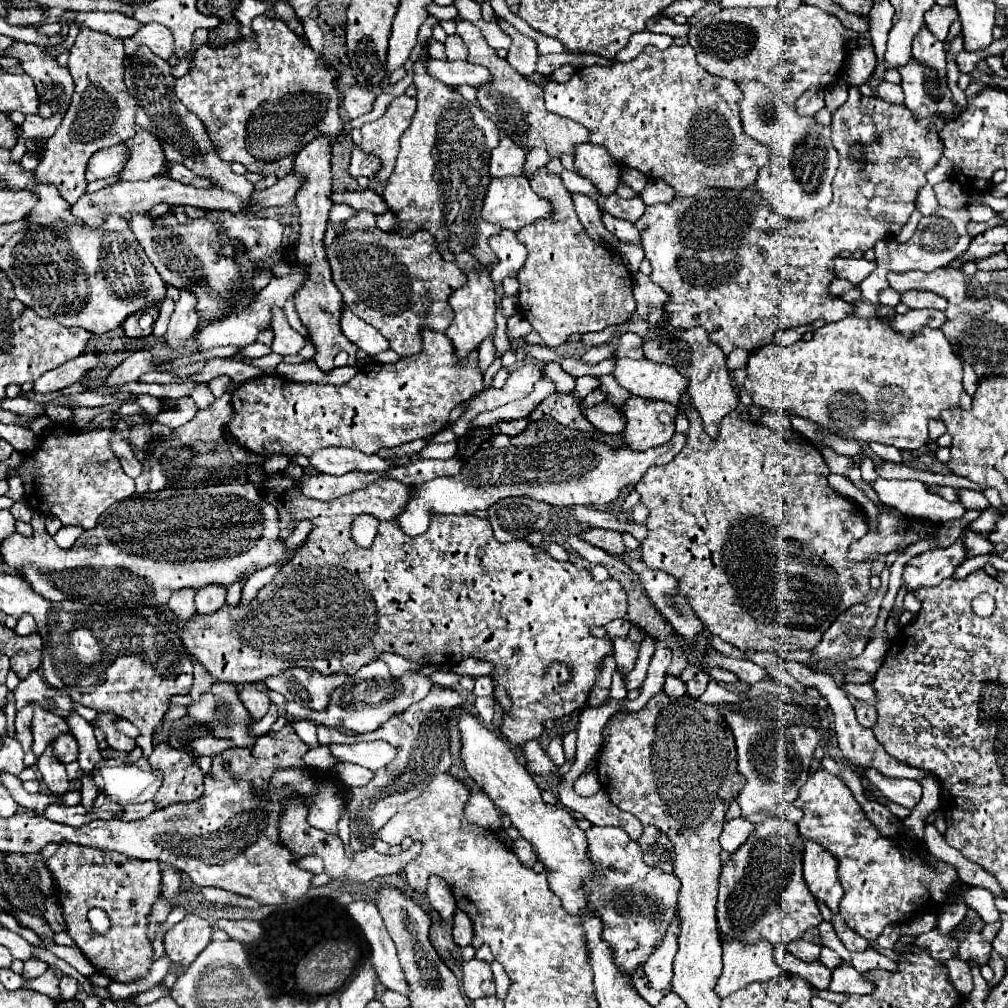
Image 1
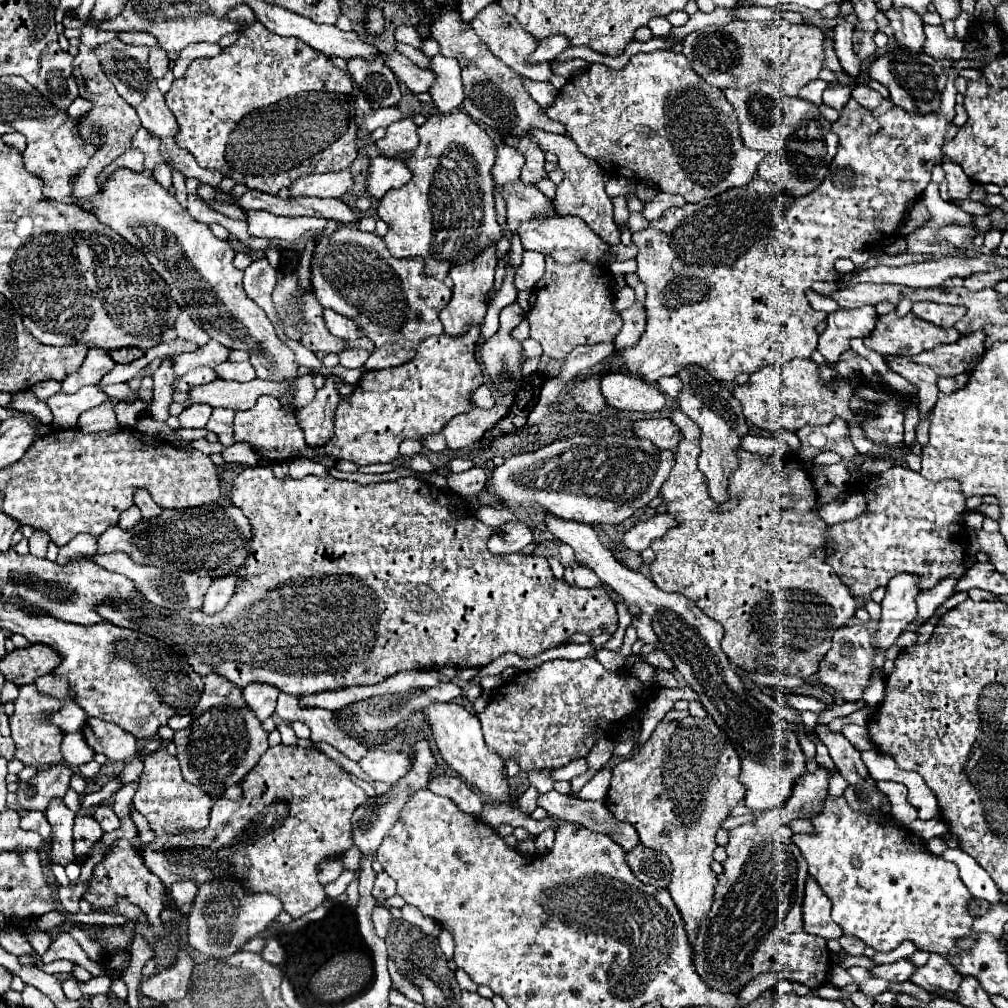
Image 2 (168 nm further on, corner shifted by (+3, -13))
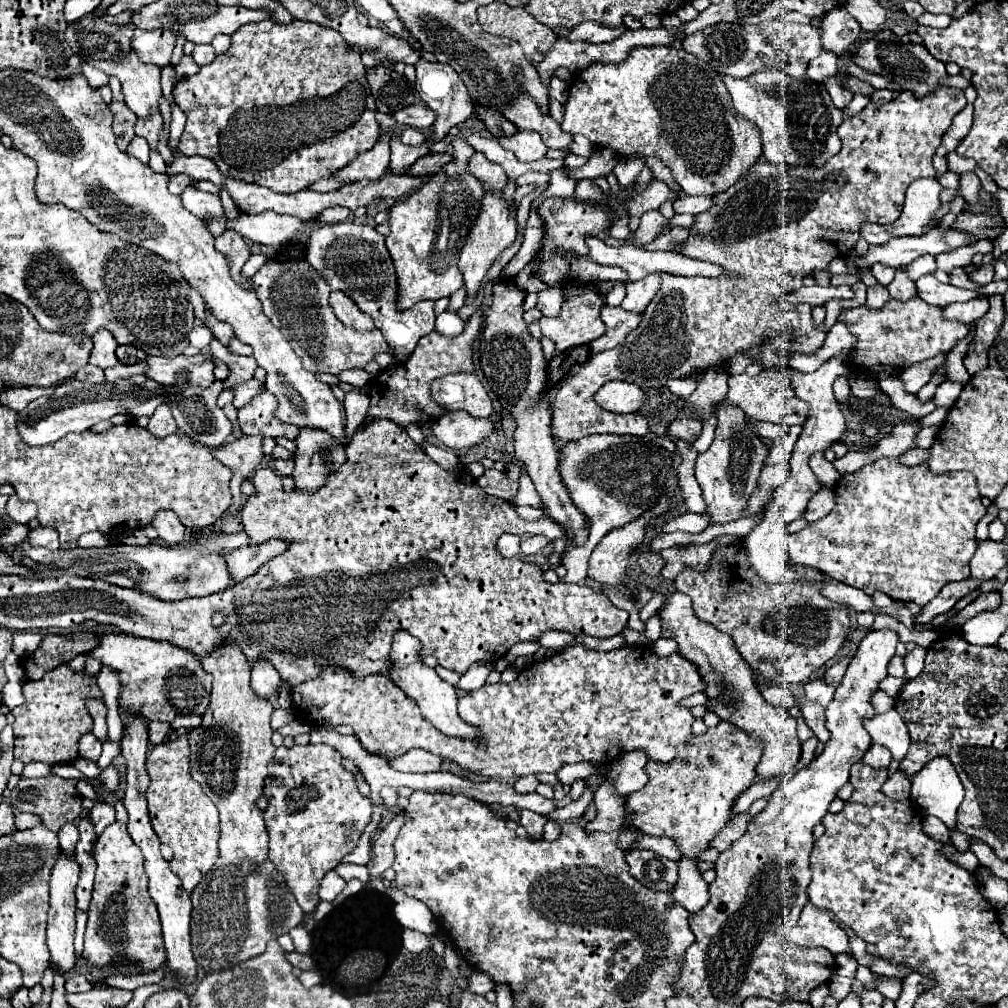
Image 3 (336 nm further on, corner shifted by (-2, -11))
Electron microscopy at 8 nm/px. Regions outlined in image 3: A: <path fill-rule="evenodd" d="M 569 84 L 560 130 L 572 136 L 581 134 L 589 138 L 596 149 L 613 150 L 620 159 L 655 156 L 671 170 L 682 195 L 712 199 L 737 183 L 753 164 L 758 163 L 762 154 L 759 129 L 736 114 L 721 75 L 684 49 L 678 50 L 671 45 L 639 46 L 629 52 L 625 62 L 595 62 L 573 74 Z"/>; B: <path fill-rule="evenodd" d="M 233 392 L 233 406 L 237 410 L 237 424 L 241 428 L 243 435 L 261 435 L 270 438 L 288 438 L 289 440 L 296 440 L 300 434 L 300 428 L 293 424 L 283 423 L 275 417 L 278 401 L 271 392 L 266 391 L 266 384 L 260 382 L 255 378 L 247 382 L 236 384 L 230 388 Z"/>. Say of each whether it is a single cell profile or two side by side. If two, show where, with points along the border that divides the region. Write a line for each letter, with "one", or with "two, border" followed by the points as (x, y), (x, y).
A: one
B: two, border (265, 391), (257, 394), (238, 409)

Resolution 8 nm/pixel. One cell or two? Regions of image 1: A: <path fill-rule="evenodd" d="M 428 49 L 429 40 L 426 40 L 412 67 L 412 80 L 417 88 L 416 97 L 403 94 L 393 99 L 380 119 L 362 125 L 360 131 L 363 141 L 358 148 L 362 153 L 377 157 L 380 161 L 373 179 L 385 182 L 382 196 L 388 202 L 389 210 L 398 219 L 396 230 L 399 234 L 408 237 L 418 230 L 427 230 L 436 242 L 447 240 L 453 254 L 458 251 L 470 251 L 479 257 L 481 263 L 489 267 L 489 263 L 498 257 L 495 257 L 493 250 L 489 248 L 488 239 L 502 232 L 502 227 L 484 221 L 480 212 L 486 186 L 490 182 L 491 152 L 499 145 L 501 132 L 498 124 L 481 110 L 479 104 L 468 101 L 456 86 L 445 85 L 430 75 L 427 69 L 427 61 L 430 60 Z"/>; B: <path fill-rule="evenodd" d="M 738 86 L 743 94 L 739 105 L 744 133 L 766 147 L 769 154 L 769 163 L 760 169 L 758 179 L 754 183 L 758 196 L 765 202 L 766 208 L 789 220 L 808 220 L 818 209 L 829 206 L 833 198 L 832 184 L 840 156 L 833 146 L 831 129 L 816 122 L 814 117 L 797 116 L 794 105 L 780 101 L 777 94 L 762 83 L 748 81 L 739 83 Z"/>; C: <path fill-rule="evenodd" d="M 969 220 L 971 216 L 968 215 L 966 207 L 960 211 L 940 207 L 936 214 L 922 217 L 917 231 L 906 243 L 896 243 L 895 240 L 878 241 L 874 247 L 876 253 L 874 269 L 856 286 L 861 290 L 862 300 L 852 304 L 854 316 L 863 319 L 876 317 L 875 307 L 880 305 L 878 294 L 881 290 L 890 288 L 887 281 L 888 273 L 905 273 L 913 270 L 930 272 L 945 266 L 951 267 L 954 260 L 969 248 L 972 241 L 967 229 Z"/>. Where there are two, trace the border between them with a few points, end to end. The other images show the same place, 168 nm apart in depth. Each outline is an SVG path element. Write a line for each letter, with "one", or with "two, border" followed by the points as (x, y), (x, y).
A: two, border (416, 97), (416, 109), (399, 137), (396, 161), (385, 183)
B: one
C: one

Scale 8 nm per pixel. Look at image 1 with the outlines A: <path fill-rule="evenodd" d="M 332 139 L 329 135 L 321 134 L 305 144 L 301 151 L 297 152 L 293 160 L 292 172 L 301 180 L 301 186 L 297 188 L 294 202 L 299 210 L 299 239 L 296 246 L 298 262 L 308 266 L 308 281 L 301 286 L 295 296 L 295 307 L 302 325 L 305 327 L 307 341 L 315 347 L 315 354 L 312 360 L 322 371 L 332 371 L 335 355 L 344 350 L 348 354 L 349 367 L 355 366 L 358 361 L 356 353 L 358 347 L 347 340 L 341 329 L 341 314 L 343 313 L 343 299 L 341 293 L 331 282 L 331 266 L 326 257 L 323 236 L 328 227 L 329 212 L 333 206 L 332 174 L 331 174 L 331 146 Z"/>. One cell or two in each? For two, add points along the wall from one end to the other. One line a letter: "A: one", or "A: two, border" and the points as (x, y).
A: one

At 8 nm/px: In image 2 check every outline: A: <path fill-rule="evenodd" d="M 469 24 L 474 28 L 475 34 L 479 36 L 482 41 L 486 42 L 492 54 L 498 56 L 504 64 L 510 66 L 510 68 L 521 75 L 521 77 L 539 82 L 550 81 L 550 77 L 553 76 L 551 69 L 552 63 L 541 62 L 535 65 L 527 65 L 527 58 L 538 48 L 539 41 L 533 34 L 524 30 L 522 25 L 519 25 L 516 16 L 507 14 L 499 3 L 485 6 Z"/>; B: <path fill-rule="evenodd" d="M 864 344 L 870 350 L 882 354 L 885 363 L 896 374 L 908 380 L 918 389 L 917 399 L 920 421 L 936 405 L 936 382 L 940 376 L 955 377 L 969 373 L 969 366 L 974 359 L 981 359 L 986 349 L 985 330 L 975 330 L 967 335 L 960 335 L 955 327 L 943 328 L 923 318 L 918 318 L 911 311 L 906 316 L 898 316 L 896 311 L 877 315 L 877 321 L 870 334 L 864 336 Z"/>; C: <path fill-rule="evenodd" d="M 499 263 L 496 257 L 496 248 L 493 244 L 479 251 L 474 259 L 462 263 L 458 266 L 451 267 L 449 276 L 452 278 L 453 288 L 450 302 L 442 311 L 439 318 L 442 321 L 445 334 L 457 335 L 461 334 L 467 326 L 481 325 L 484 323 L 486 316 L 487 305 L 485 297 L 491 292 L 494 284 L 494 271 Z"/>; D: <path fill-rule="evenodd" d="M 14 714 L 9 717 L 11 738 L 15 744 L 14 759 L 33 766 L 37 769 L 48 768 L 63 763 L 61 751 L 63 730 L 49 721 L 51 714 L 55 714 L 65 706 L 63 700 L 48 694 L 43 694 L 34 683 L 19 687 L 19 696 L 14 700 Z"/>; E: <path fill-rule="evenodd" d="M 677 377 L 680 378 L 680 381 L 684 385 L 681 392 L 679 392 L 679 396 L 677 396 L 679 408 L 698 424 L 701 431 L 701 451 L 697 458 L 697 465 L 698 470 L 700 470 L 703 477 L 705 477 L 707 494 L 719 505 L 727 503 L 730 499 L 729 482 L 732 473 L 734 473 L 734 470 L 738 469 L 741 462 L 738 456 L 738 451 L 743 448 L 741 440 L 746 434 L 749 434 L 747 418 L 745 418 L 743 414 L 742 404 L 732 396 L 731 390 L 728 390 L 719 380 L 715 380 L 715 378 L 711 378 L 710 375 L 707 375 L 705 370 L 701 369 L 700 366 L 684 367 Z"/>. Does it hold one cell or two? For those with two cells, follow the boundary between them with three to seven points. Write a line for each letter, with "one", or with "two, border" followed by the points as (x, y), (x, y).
A: one
B: two, border (961, 335), (955, 343), (938, 344), (932, 349), (915, 354), (888, 354), (884, 357)
C: one
D: one
E: one

